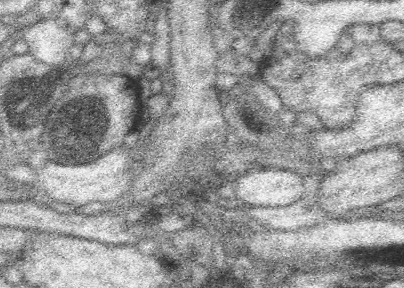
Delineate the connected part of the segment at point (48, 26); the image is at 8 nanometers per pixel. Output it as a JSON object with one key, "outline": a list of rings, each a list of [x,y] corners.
{"outline":[[[42,19],[36,25],[24,27],[22,33],[30,47],[30,54],[52,65],[70,58],[76,37],[76,31],[68,27],[64,19]]]}

